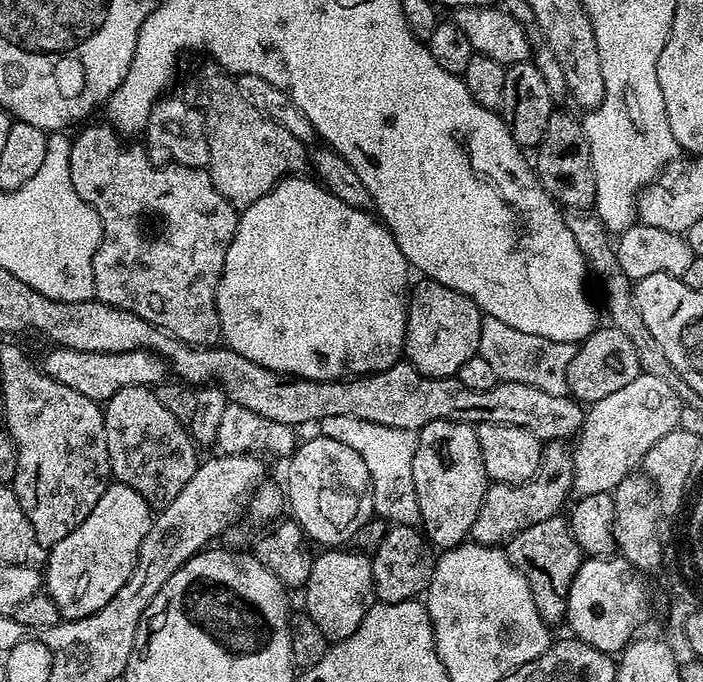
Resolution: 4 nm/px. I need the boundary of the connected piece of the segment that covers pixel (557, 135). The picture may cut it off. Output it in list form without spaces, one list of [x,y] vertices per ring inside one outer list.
[[[554,110],[546,126],[546,134],[535,153],[536,177],[549,196],[561,206],[588,210],[596,203],[596,179],[590,154],[590,142],[584,133],[584,125],[568,112]]]

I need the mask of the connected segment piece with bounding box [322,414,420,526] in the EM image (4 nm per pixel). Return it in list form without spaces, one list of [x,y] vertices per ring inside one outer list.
[[[338,415],[322,421],[322,434],[342,442],[358,452],[370,472],[373,490],[373,513],[389,525],[420,524],[418,494],[414,490],[414,450],[417,433],[398,430],[394,426],[378,426],[378,422],[362,422],[362,418]]]

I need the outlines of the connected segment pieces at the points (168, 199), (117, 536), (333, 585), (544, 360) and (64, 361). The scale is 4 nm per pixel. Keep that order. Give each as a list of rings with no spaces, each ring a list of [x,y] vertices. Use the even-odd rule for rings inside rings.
[[[89,123],[89,128],[81,127],[77,136],[71,137],[72,145],[70,146],[70,178],[74,182],[74,190],[78,190],[78,194],[86,203],[90,205],[95,212],[100,215],[100,222],[104,225],[104,236],[100,240],[98,250],[94,254],[94,290],[96,291],[95,299],[106,302],[110,306],[118,306],[122,310],[130,310],[130,314],[138,314],[138,318],[146,318],[146,322],[150,322],[154,326],[164,329],[166,332],[177,336],[179,340],[185,340],[186,343],[193,346],[212,346],[221,339],[220,319],[218,318],[218,310],[216,309],[216,284],[220,281],[220,275],[224,269],[226,262],[226,250],[230,246],[230,242],[236,233],[236,221],[238,219],[237,209],[225,198],[214,186],[211,175],[207,171],[198,168],[187,168],[181,164],[153,164],[152,159],[148,156],[145,145],[137,142],[124,142],[128,144],[120,144],[121,137],[118,135],[111,123],[104,124]],[[140,204],[148,204],[148,208],[166,214],[168,218],[168,234],[172,234],[172,238],[162,238],[160,242],[146,242],[140,236],[140,216],[136,214],[136,210],[140,212]]]
[[[112,482],[102,498],[98,498],[94,510],[86,514],[86,522],[82,522],[78,530],[66,534],[62,542],[47,549],[42,584],[64,620],[81,620],[102,610],[102,606],[122,590],[126,578],[130,578],[134,570],[142,538],[146,538],[153,519],[152,505],[138,494],[138,490]]]
[[[329,547],[321,551],[321,556],[320,553],[313,555],[310,578],[302,589],[303,611],[318,625],[318,630],[326,634],[330,642],[350,638],[350,634],[362,626],[362,618],[366,618],[376,600],[371,559],[363,552],[347,552],[345,548],[347,547]]]
[[[491,319],[484,323],[478,354],[490,363],[501,383],[522,382],[526,385],[538,386],[546,394],[562,397],[569,395],[568,372],[576,349],[576,344],[554,342],[552,339],[528,334]]]
[[[59,346],[53,347],[51,351],[42,363],[42,371],[50,378],[62,382],[62,386],[70,386],[70,390],[78,390],[78,394],[86,394],[86,398],[97,402],[106,402],[118,394],[118,390],[126,390],[130,386],[152,388],[163,384],[170,376],[168,365],[153,352],[134,350],[122,354],[90,354]]]

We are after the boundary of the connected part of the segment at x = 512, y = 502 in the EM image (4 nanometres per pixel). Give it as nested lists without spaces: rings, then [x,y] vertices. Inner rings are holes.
[[[547,441],[542,448],[540,470],[534,479],[527,480],[524,484],[489,483],[482,498],[482,510],[478,510],[478,518],[474,518],[471,539],[478,544],[504,546],[522,534],[522,530],[530,530],[530,526],[546,522],[546,518],[561,515],[560,507],[564,503],[567,505],[568,496],[573,495],[572,454],[573,449],[565,441]]]

